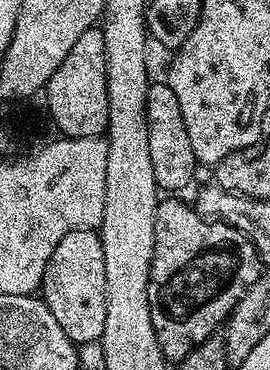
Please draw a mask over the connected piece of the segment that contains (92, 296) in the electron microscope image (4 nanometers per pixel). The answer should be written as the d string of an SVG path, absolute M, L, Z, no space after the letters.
M95 230L68 231L68 235L56 243L56 251L52 251L52 259L48 259L48 267L44 271L40 296L48 311L52 311L56 323L60 323L64 335L68 335L75 346L86 347L101 342L106 310L104 247Z

